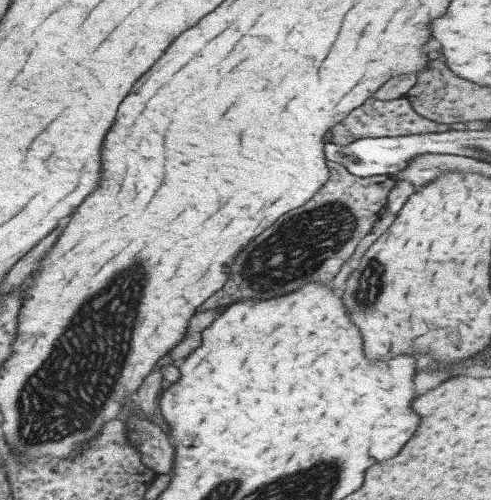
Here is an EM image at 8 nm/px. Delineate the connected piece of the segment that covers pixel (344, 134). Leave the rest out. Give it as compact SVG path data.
M404 96L387 101L370 97L356 109L349 111L342 121L331 127L330 137L332 138L332 144L346 146L348 143L355 141L355 139L367 138L368 136L379 138L380 136L440 133L449 130L449 124L440 124L420 117L411 106L411 103Z

